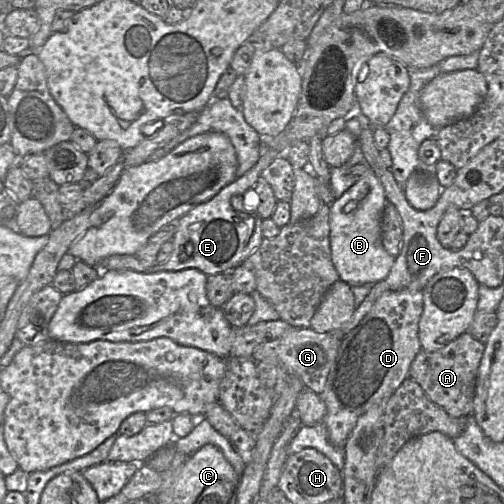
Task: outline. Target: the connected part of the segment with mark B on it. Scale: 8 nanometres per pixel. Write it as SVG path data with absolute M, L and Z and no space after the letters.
M372 170L330 205L331 259L340 280L351 287L375 284L387 277L395 257L384 248L381 238L381 218L386 204L384 188Z

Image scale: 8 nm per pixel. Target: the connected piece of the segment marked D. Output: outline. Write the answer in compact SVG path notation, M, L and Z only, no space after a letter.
M386 291L359 324L341 339L325 388L319 395L327 408L322 423L334 446L344 449L358 418L373 406L385 403L409 377L410 365L422 349L418 337L422 312L422 291Z

